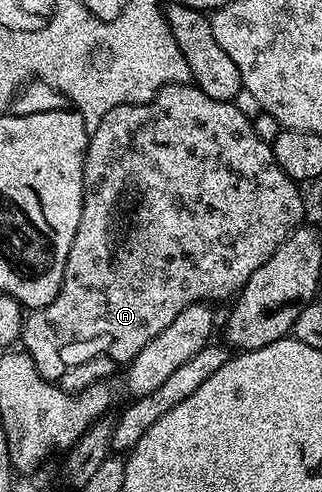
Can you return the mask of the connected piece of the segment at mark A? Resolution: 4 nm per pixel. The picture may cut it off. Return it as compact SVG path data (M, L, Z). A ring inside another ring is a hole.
M193 83L166 84L150 100L142 104L118 105L104 114L94 133L90 134L90 143L86 146L86 161L82 175L82 213L80 226L76 230L76 238L72 238L72 250L68 250L68 258L64 266L64 278L60 282L60 290L52 302L43 308L35 308L25 317L20 337L21 347L32 358L36 370L45 380L61 381L66 373L66 347L69 344L90 344L94 340L93 351L111 356L119 365L125 366L164 330L164 326L172 323L172 318L193 304L215 302L237 297L248 278L276 254L281 244L293 234L294 229L303 223L302 215L306 212L306 204L302 201L299 181L288 178L284 170L280 170L280 162L276 162L274 149L269 139L262 140L260 133L254 129L255 121L245 116L234 102L208 98L204 90L194 87Z

